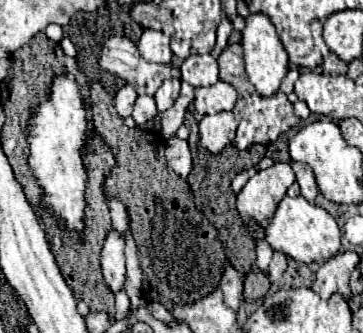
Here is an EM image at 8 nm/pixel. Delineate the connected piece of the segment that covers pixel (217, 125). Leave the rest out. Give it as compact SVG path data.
M231 111L204 115L200 121L200 145L210 153L220 153L234 141L236 119Z

